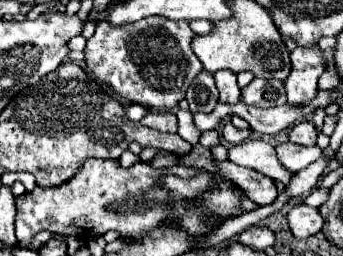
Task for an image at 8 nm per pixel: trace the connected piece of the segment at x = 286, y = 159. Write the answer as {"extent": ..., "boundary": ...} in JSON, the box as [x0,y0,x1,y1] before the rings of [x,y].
{"extent":[275,142,321,172],"boundary":[[[287,142],[287,144],[279,144],[275,150],[277,150],[281,164],[291,172],[299,172],[307,168],[311,162],[321,158],[319,146],[299,146],[299,144]]]}

